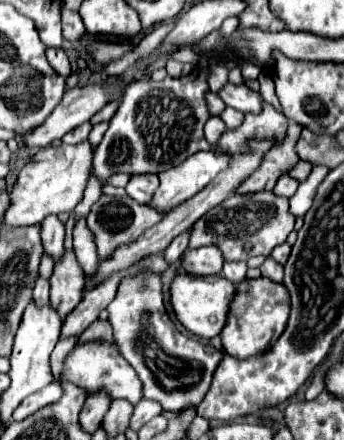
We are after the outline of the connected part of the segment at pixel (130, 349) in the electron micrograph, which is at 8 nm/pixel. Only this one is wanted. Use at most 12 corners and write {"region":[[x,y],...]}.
{"region":[[162,274],[122,278],[106,310],[144,398],[198,406],[224,352],[176,330]]}

